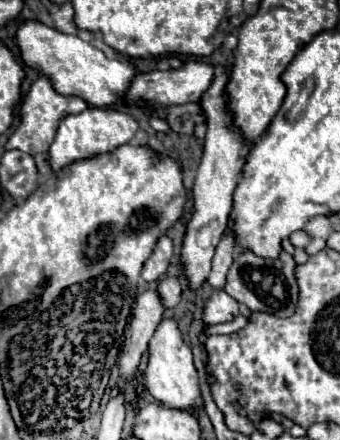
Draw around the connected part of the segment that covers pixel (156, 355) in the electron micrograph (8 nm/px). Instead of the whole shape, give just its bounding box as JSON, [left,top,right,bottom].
[144,318,202,408]

